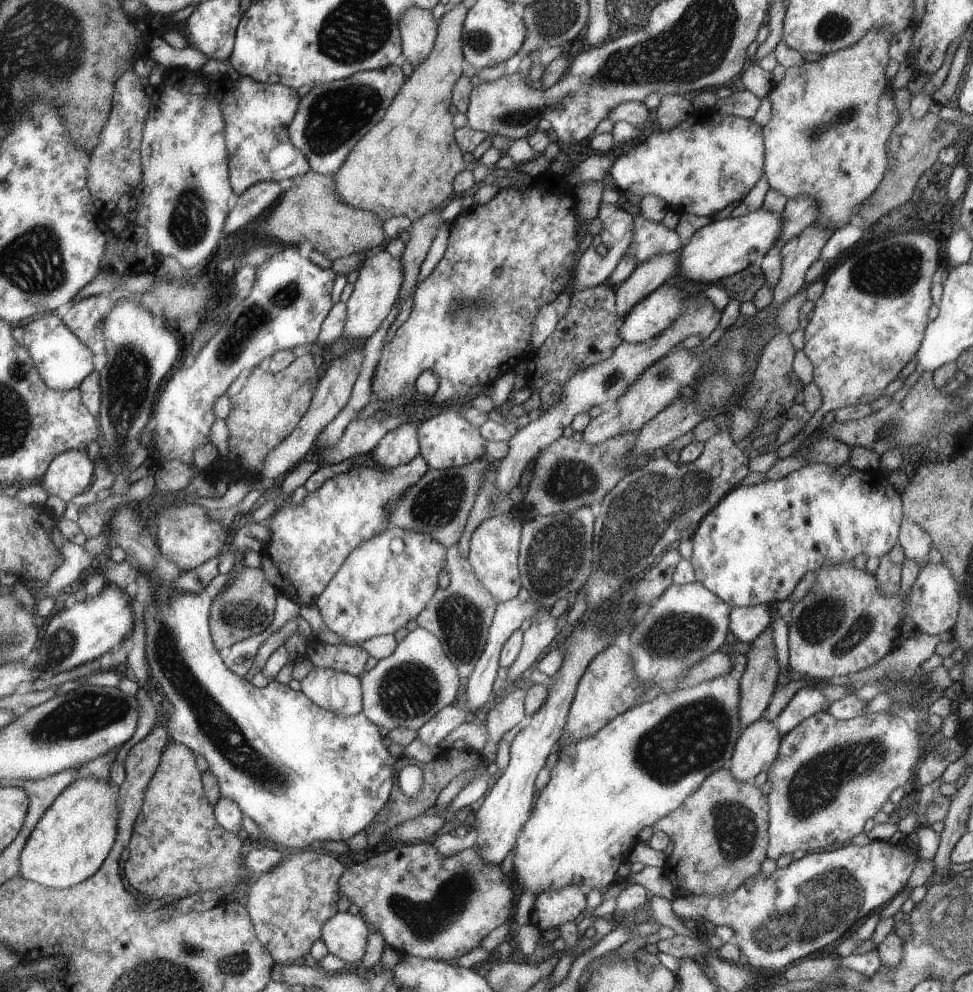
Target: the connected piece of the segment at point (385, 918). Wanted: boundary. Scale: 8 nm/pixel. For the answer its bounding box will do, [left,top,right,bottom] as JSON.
[341,841,514,960]

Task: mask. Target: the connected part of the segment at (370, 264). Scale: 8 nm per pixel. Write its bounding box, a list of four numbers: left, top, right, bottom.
[342,249,405,342]

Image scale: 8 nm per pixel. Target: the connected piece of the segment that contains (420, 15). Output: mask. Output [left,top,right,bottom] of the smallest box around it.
[400,6,438,69]

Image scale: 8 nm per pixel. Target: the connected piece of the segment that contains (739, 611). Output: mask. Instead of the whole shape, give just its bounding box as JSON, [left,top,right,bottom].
[730,605,771,643]

